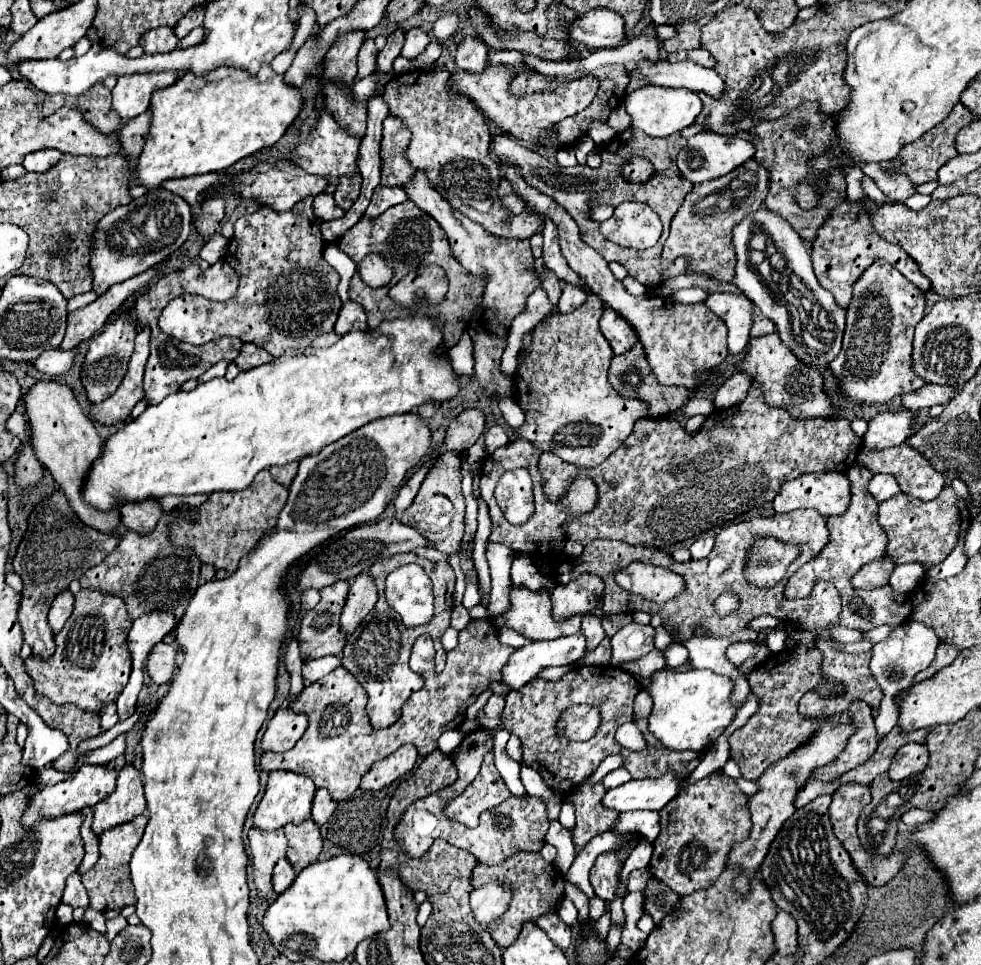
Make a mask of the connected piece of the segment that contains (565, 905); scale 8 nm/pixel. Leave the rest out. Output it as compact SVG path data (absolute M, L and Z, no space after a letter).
M562 898L562 902L558 904L558 914L560 914L560 918L562 918L562 920L564 920L568 926L576 926L578 910L576 910L576 906L572 904L572 900Z

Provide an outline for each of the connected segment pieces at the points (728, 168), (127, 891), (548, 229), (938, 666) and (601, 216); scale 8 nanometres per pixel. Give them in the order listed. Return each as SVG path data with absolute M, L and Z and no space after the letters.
M702 132L688 140L688 144L678 154L676 164L680 168L680 176L684 176L692 184L702 184L706 180L714 180L732 172L740 164L748 162L752 156L754 156L754 144L748 140L742 140L738 136L724 136L716 132Z
M140 814L136 816L136 820L114 826L100 836L100 858L94 864L94 868L82 876L82 884L90 896L90 908L98 912L106 912L112 908L124 908L128 904L136 904L136 896L134 896L134 888L130 880L130 858L136 844L143 836L147 823L148 818Z
M546 216L544 218L544 262L548 264L548 268L564 282L570 282L570 284L578 284L578 286L584 286L582 280L576 276L576 272L572 272L564 260L564 256L560 254L560 244L558 244L558 228L556 224Z
M940 642L938 650L936 650L934 662L932 662L926 670L922 670L920 674L916 674L916 676L914 676L914 682L922 682L922 680L932 678L938 670L942 670L942 668L948 666L948 664L952 664L958 654L960 654L960 650L958 650L954 644L944 644L944 642Z
M592 204L590 210L590 220L608 220L614 214L612 206L602 206L602 204Z

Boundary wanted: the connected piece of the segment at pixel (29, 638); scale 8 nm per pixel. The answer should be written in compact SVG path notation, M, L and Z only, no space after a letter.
M60 490L52 492L46 500L34 506L34 510L28 516L26 534L18 544L12 568L22 578L24 584L20 608L18 608L18 620L24 632L24 640L32 646L32 650L38 656L48 658L56 648L52 638L52 628L46 620L52 600L60 592L64 592L74 578L80 578L88 568L100 564L116 546L118 546L118 534L102 534L82 524Z

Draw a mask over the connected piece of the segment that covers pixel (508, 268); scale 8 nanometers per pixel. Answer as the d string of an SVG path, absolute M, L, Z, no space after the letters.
M414 172L412 180L402 186L408 194L408 200L412 200L420 210L434 216L434 220L444 228L452 254L456 254L456 260L462 262L466 270L470 270L472 276L486 276L486 292L484 292L484 328L500 338L508 336L512 320L524 312L526 298L540 288L540 282L536 278L534 268L534 256L530 250L528 240L512 240L512 238L498 238L490 234L480 224L472 222L462 212L456 212L430 184L424 172Z

